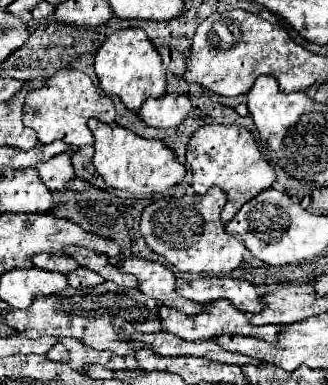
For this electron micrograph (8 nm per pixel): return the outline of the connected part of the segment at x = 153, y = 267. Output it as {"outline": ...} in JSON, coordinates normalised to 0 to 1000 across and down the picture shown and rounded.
{"outline":[[[378,670],[378,681],[366,681],[360,701],[409,712],[421,722],[421,753],[433,764],[470,774],[494,795],[537,800],[561,816],[604,816],[610,805],[622,805],[616,790],[561,779],[537,764],[530,712],[524,712],[518,696],[506,696],[488,681],[433,675],[433,670]]]}

